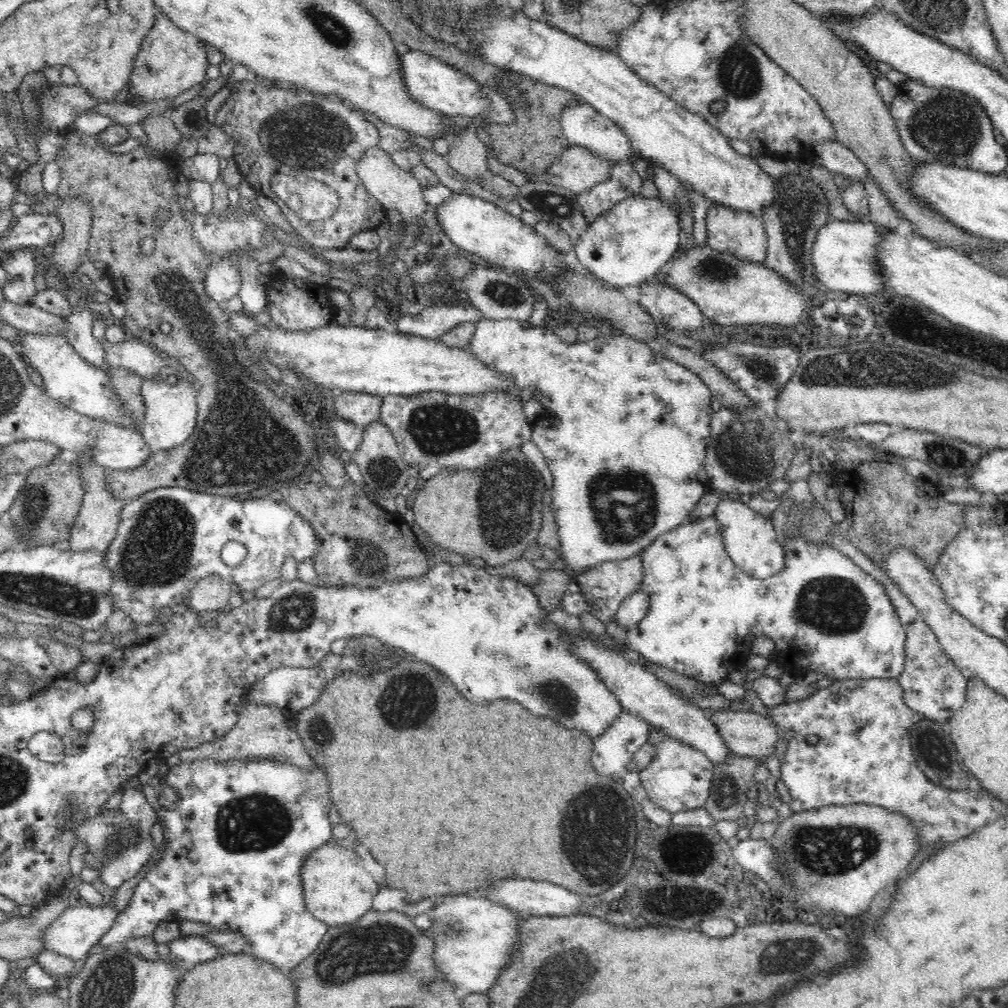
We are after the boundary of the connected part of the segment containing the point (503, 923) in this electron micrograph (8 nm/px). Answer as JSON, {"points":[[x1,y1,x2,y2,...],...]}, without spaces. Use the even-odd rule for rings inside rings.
{"points":[[476,894,443,896,437,900,430,915,432,927,424,933,434,940,434,963,446,980,456,984,462,998,468,994,488,992,498,974,510,964,510,956,518,946,518,922,522,918,510,907,484,896,478,898]]}

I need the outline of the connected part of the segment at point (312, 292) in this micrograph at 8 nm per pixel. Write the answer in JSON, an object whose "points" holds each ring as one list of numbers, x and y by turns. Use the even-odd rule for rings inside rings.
{"points":[[286,274,272,275,265,287,267,309,270,318,280,327,290,331,317,329,330,325,334,318,334,305,326,298,323,287,317,287,308,279,292,278]]}

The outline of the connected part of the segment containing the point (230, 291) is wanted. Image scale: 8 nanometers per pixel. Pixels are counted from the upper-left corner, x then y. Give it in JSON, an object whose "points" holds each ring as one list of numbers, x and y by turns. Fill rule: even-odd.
{"points":[[215,259,205,276,206,294,216,302,224,304,239,293,241,274,238,265,228,259]]}

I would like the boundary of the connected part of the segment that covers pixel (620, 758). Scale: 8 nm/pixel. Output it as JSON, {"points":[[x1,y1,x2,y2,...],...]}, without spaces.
{"points":[[623,710,612,726,594,740,592,764,602,776,628,772,628,764,634,754,648,743,651,726,642,718]]}

